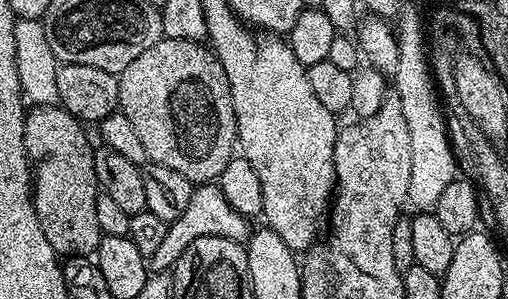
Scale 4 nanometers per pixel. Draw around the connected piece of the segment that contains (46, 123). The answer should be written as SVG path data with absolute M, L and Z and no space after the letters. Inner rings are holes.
M59 104L37 105L29 108L24 115L24 150L32 170L32 206L36 209L42 235L46 235L46 243L50 243L56 254L64 259L92 257L102 236L96 210L98 186L92 158L94 145L88 142L84 129L82 122Z

